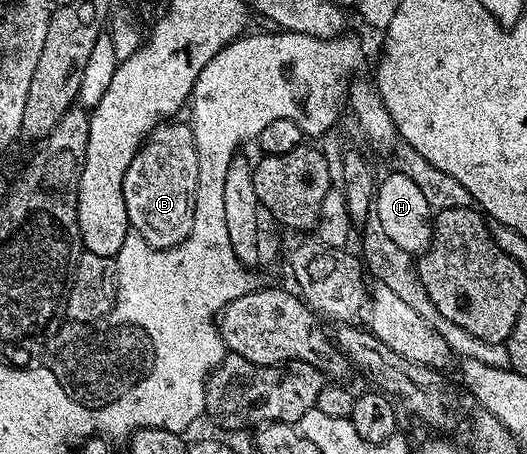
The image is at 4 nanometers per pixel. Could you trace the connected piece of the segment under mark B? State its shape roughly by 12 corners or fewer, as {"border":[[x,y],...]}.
{"border":[[156,125],[131,159],[132,232],[170,249],[193,230],[193,126]]}

